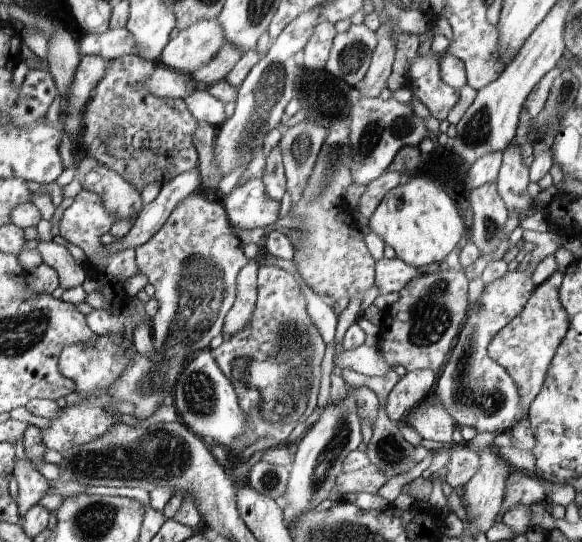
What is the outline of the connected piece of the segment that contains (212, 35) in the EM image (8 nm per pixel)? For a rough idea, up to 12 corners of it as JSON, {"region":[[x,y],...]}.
{"region":[[218,17],[169,40],[158,63],[192,75],[226,43]]}

